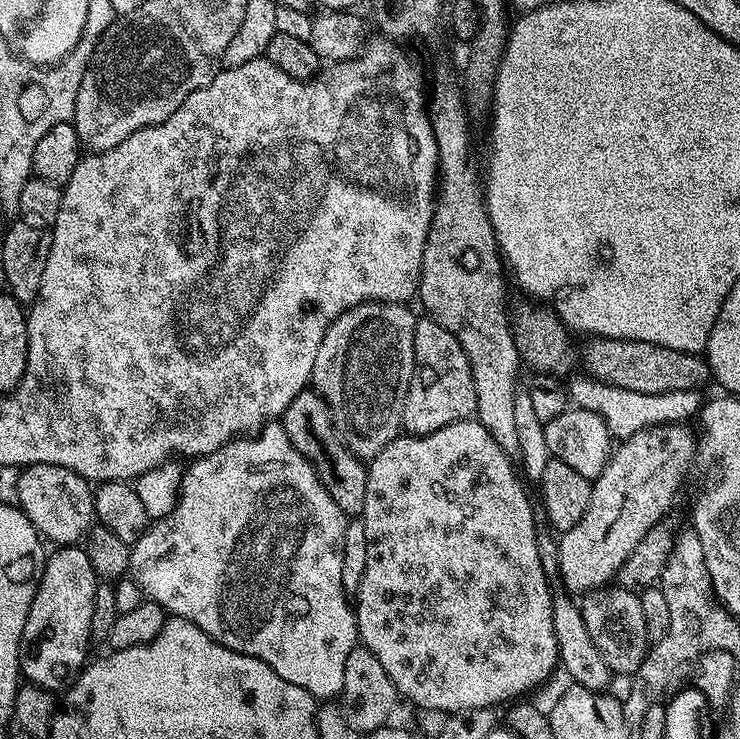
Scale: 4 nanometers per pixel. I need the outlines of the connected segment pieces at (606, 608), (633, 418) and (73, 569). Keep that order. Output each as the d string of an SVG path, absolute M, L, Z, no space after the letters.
M628 586L593 588L583 597L580 612L584 615L586 630L590 630L590 638L594 641L594 646L598 646L598 654L602 654L609 673L635 674L638 666L642 666L650 647L646 617L642 615L639 595Z
M587 374L573 375L568 382L569 399L577 407L598 414L611 430L613 437L628 439L642 429L652 428L658 424L681 423L690 416L695 417L703 405L701 391L667 391L666 394L637 394L632 390L610 386Z
M60 546L55 551L44 561L42 578L38 582L34 602L30 602L26 626L20 635L23 679L49 690L63 689L75 680L89 659L90 614L94 614L94 594L98 583L97 574L83 547Z

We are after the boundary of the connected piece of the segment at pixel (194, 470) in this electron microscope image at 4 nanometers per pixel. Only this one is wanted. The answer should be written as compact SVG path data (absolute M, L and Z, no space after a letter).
M269 422L259 429L255 434L245 434L235 440L228 441L218 450L214 450L208 456L202 456L191 461L189 468L183 469L180 477L180 495L176 497L176 504L170 510L170 514L153 519L148 525L148 529L142 534L142 538L138 538L138 542L131 545L131 556L129 558L129 569L131 579L138 582L138 586L144 591L147 599L158 602L158 606L164 608L165 613L172 616L180 616L183 620L188 620L194 626L198 626L211 640L217 640L222 646L226 646L230 650L234 650L238 654L246 654L258 658L262 662L266 662L266 666L270 666L274 670L274 674L278 674L278 678L286 678L286 682L294 682L294 686L302 686L302 690L306 690L311 696L315 696L317 701L328 702L333 698L339 697L342 690L342 674L346 671L346 658L350 654L352 648L357 647L358 633L356 631L356 613L353 605L350 603L349 593L345 591L342 584L342 558L343 544L346 538L346 530L349 523L349 517L345 516L344 511L338 506L338 502L334 502L334 498L330 498L330 494L326 490L326 486L322 484L318 478L318 474L314 470L314 466L302 454L298 454L298 450L294 450L294 446L290 442L290 438L286 438L286 430L283 423Z

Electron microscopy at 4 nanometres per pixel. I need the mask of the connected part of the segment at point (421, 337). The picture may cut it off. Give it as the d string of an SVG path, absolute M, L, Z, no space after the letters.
M431 318L417 319L414 330L416 365L410 378L410 390L402 410L402 428L414 436L434 434L442 426L450 426L459 420L475 417L476 395L474 378L470 374L470 362L458 346L458 338Z

